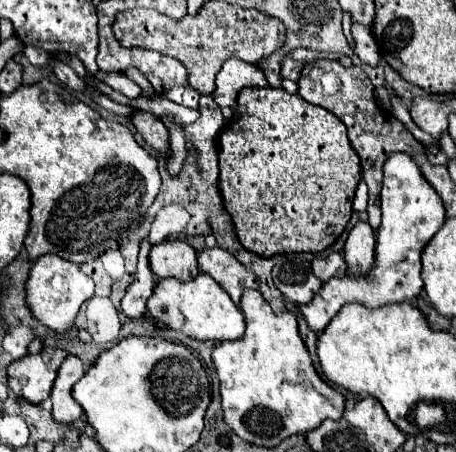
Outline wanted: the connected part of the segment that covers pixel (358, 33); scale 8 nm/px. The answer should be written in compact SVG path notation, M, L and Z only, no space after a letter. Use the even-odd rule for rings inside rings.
M351 27L351 33L353 33L353 39L355 39L355 53L361 61L365 61L367 65L371 67L377 67L379 65L379 47L375 43L375 37L371 31L365 31L365 27Z

